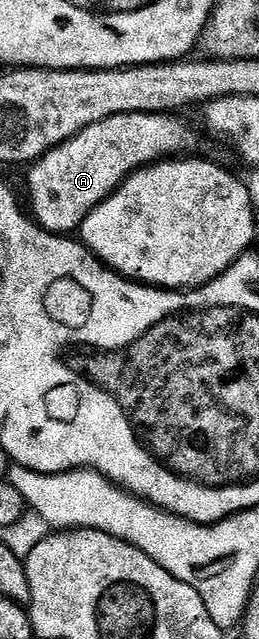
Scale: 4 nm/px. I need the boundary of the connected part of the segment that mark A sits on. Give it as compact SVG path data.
M165 113L113 115L85 127L65 143L50 149L44 157L37 158L26 170L27 197L31 200L29 213L35 224L50 233L74 234L74 229L76 232L83 220L138 169L198 150L195 148L199 137L194 127L177 118Z

